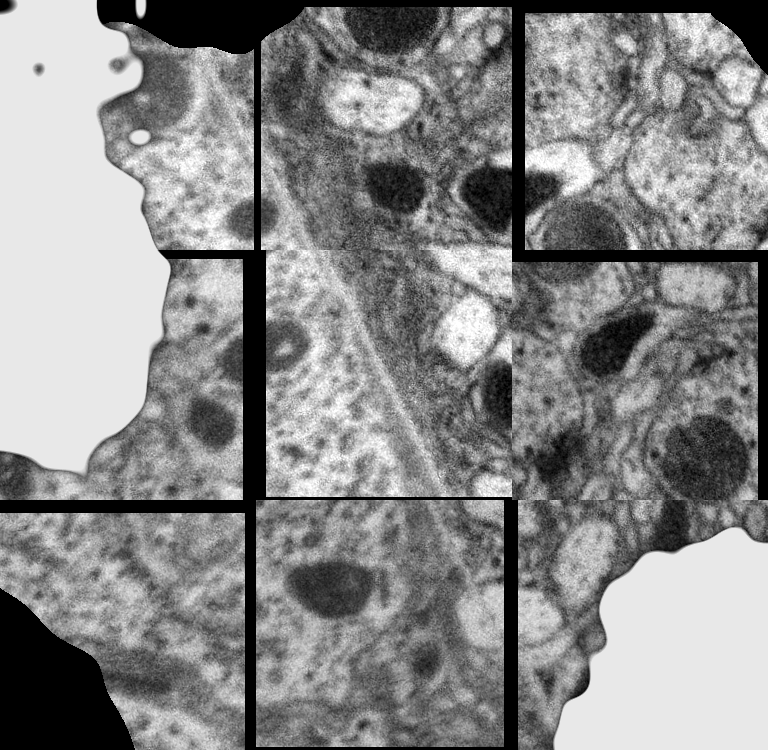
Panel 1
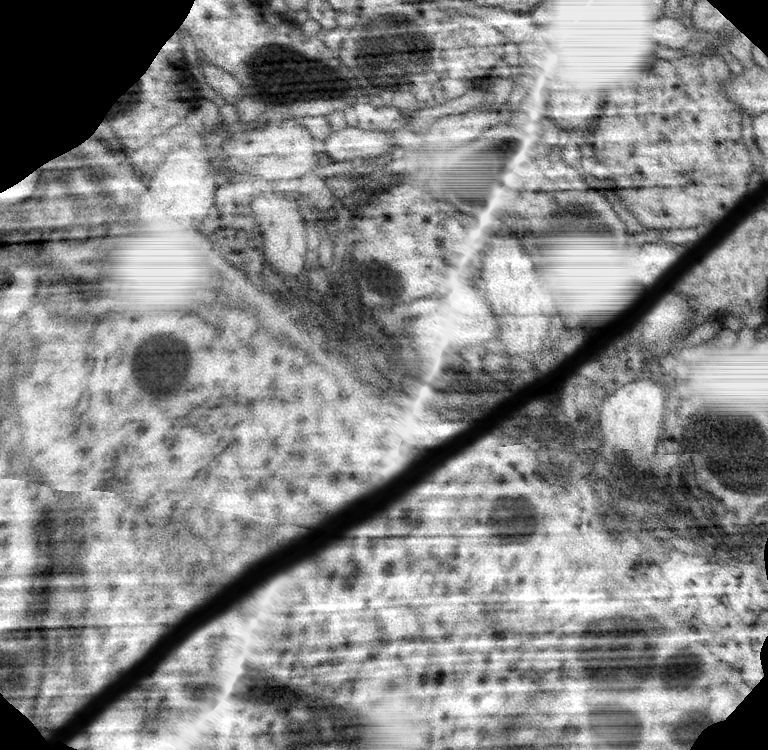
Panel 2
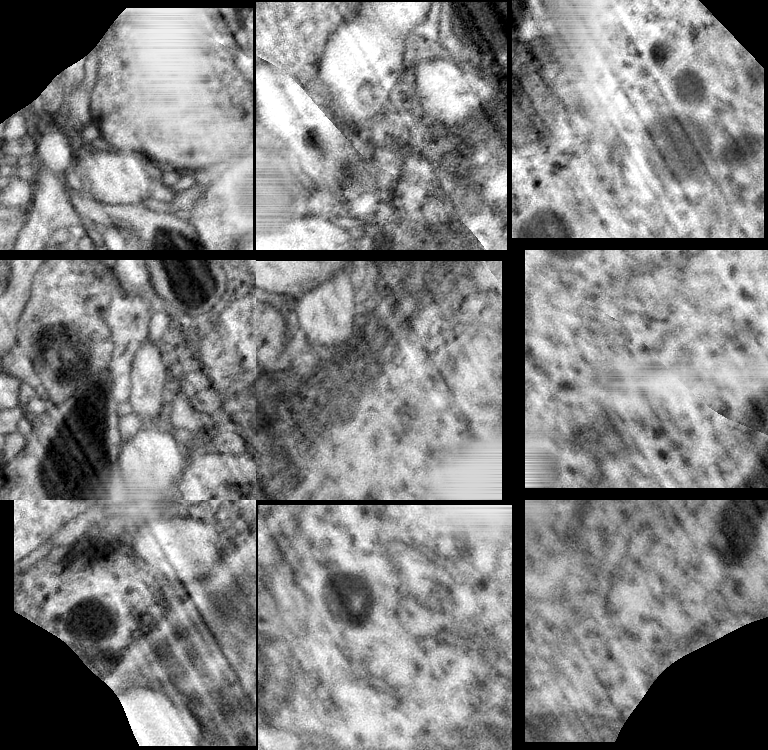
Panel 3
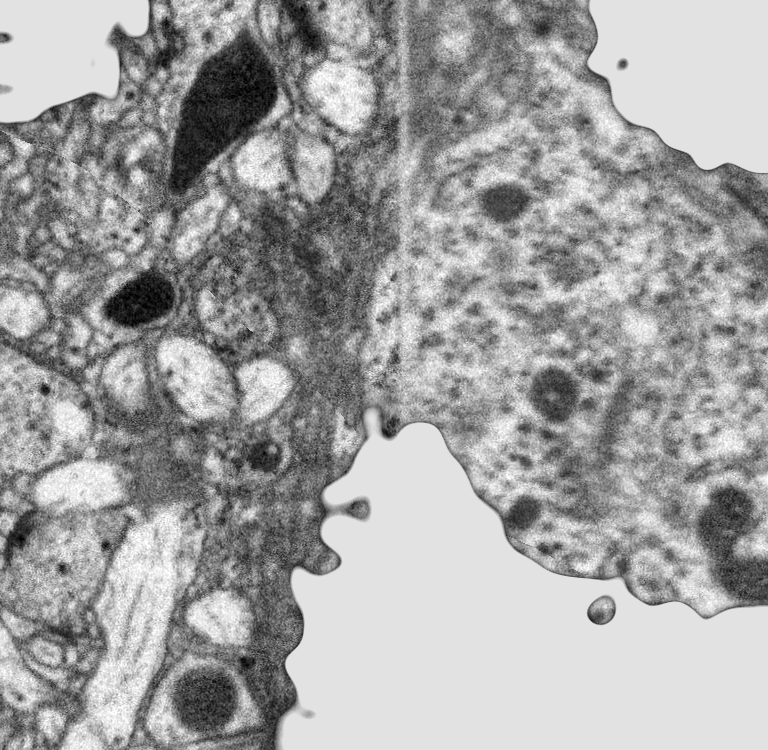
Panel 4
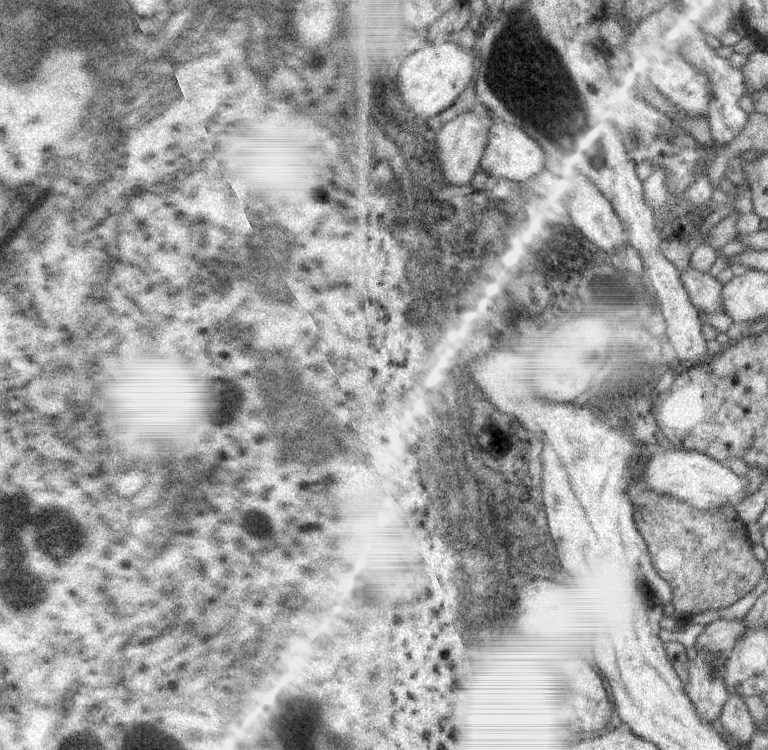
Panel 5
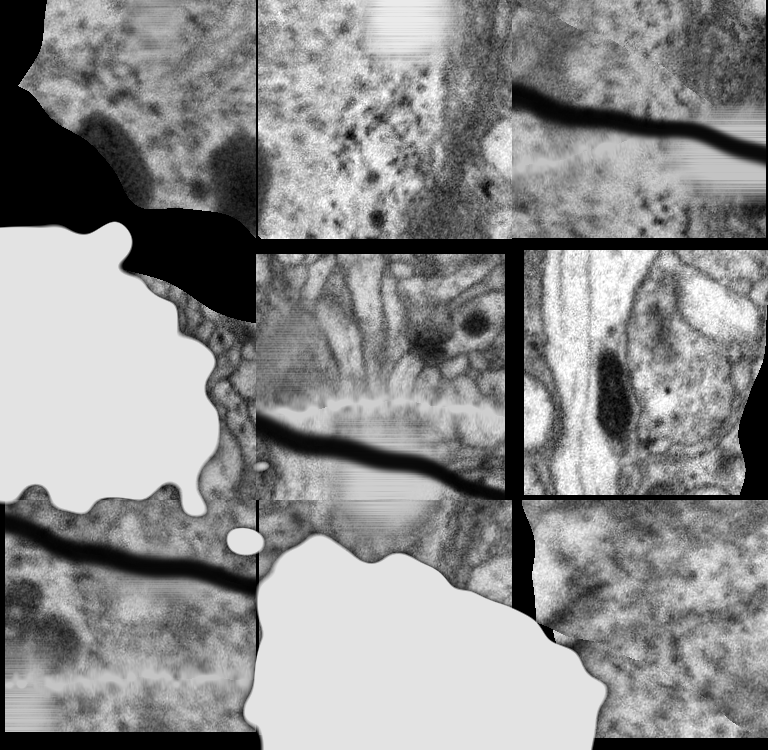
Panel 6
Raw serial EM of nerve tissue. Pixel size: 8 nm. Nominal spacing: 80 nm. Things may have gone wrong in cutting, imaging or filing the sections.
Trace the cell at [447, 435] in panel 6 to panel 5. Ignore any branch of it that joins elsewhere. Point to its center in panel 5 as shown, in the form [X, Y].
[708, 295]

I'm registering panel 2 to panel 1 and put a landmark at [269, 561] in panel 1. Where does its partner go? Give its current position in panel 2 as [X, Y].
[171, 451]

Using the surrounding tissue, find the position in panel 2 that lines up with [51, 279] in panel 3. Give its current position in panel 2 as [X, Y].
[464, 38]

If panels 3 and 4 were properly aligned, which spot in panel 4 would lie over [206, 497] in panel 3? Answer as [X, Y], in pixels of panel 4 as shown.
[336, 174]

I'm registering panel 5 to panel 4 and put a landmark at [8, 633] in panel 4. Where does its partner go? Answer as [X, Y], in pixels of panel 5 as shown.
[748, 622]

